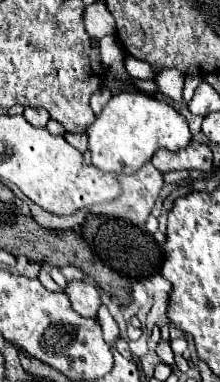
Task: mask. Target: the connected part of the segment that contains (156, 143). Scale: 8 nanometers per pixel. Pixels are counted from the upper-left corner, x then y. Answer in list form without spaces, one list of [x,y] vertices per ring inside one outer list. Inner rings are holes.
[[[119,93],[109,99],[103,111],[87,127],[89,151],[93,165],[101,171],[113,173],[133,173],[141,165],[151,161],[157,149],[179,151],[191,141],[189,125],[185,117],[171,105],[145,95],[145,93]]]

